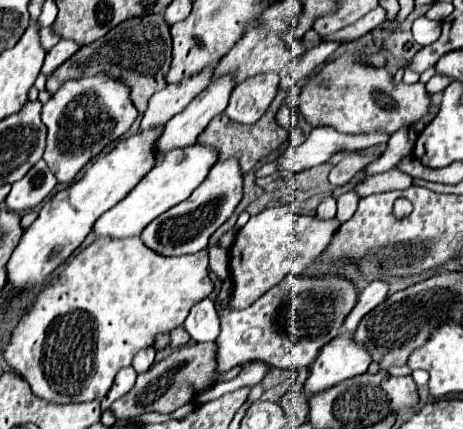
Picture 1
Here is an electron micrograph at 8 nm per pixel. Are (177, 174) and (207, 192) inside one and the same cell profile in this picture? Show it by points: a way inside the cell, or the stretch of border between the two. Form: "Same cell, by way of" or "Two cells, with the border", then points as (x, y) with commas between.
Two cells, with the border (151, 222), (156, 217), (162, 216), (162, 213), (173, 209), (176, 205), (182, 204), (182, 201), (188, 199), (206, 180), (214, 165), (219, 161)

